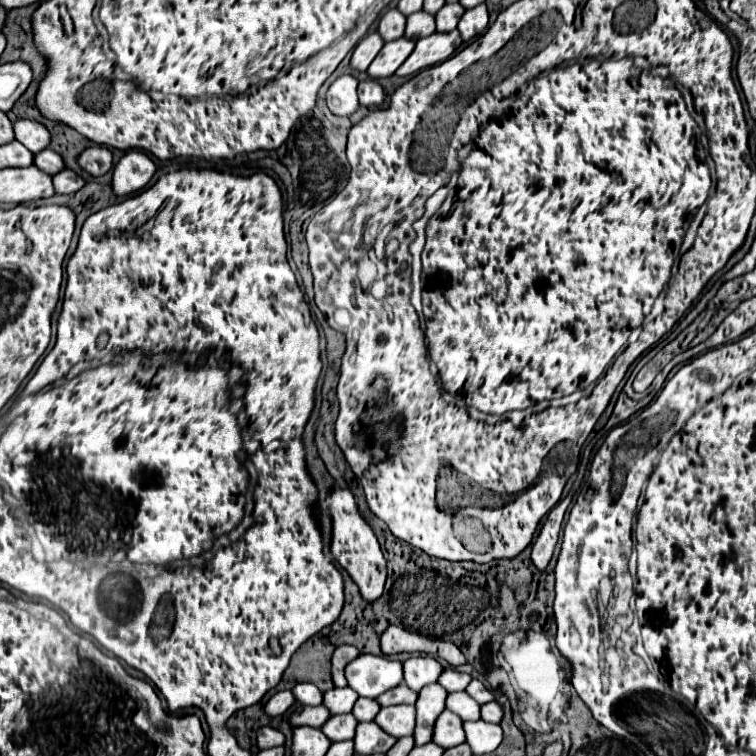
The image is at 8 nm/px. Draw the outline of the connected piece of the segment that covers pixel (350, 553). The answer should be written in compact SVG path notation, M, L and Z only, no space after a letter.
M335 487L329 495L329 501L327 501L327 509L333 517L333 541L331 541L331 553L333 557L337 555L335 553L335 543L345 543L345 547L339 549L339 557L337 557L337 563L345 565L347 573L351 575L351 579L359 585L359 591L361 595L367 599L367 601L375 601L383 595L383 589L385 589L385 579L387 579L387 561L383 557L383 551L381 551L381 545L375 537L375 533L371 531L371 527L365 523L365 519L359 515L359 509L357 509L357 503L351 495L349 489L341 489L341 487Z

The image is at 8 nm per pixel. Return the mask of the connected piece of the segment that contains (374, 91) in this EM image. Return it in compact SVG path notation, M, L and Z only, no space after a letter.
M367 79L359 83L359 103L367 107L377 107L383 103L383 89L375 79Z

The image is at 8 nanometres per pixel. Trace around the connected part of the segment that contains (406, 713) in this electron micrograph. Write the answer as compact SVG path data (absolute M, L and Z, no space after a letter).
M415 705L383 707L375 717L375 723L393 737L407 737L415 731Z

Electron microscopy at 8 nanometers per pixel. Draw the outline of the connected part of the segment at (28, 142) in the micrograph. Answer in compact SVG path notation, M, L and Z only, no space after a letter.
M19 119L13 125L15 125L15 139L21 141L27 149L31 147L33 153L39 153L49 147L51 133L43 123L31 119Z

